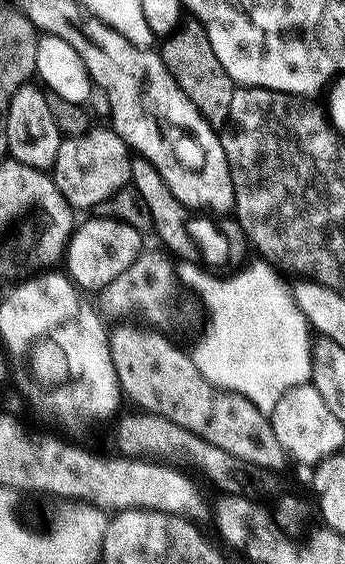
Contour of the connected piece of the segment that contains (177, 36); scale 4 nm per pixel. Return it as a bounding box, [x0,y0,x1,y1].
[159,17,235,128]

